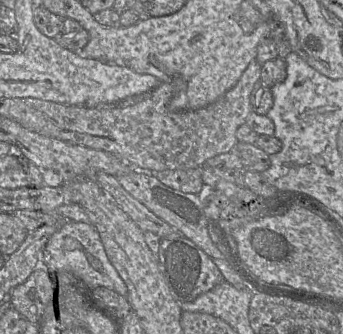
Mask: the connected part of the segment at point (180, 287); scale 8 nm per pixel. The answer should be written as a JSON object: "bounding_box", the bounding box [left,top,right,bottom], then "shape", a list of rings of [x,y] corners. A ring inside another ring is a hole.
{"bounding_box":[157,232,224,301],"shape":[[[173,232],[170,236],[161,239],[157,258],[160,269],[177,301],[194,301],[199,295],[224,281],[213,259],[178,232]]]}

